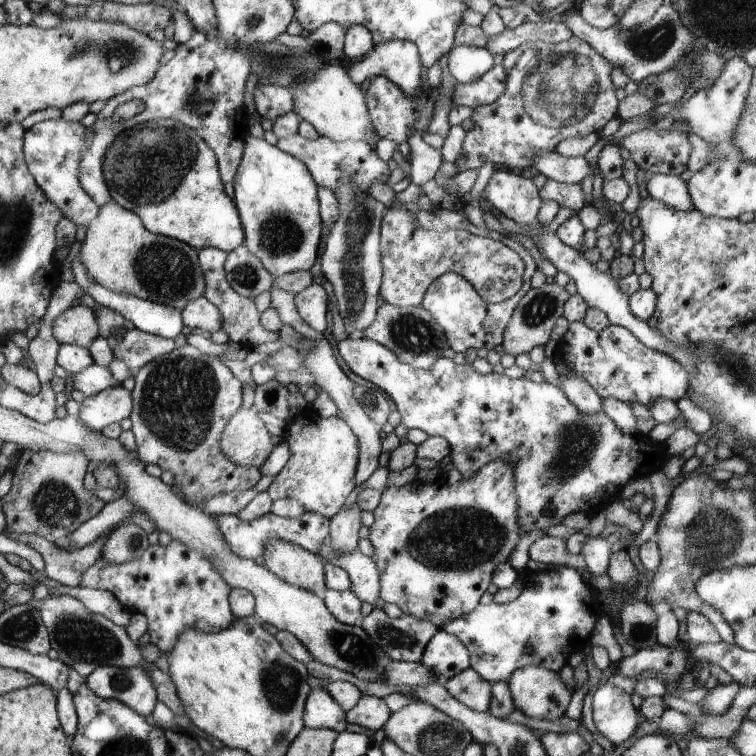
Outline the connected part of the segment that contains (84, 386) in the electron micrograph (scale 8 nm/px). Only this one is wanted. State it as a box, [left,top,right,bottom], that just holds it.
[64,364,118,397]

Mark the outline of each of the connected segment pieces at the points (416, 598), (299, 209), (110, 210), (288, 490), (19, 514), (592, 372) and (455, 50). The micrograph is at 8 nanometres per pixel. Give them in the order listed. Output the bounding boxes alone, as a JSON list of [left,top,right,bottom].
[[368,459,524,629],[232,134,323,277],[79,202,205,311],[267,409,362,519],[1,449,104,543],[552,321,691,408],[447,45,494,83]]

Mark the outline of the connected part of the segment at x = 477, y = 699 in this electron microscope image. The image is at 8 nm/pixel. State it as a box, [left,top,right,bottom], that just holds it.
[443,666,491,713]

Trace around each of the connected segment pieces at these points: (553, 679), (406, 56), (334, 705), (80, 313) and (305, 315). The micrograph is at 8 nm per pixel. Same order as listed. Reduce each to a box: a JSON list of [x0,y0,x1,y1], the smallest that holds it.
[[507,665,574,720],[348,40,426,97],[303,686,350,733],[52,305,100,348],[295,283,328,334]]

